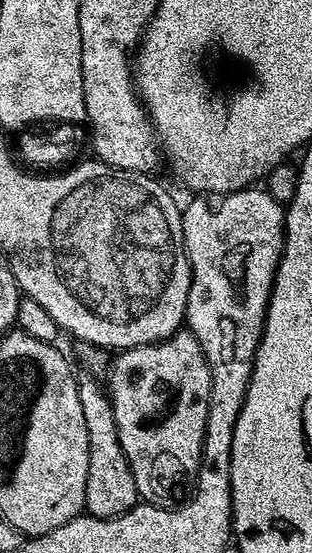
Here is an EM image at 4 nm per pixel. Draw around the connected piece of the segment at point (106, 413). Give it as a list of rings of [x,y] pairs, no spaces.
[[[82,373],[77,376],[80,405],[84,409],[84,425],[88,425],[88,445],[90,446],[85,514],[94,515],[97,519],[115,519],[116,516],[124,514],[131,507],[137,507],[140,500],[136,489],[136,481],[132,477],[132,469],[124,457],[124,449],[120,446],[120,437],[116,429],[116,417],[110,404],[110,396],[103,389],[103,386],[101,389],[94,379],[97,378],[90,373]]]

